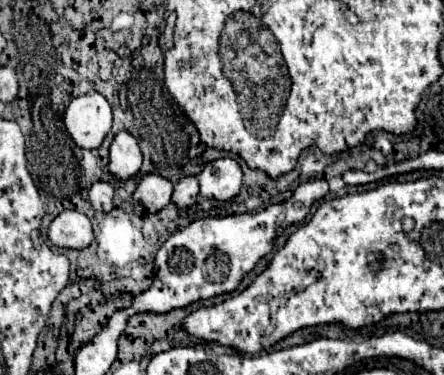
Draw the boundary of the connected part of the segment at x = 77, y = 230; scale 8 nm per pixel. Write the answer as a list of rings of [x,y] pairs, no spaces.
[[[64,210],[50,224],[48,238],[58,248],[82,250],[90,246],[90,242],[94,240],[94,234],[92,234],[92,224],[86,218],[86,214],[78,210]]]

